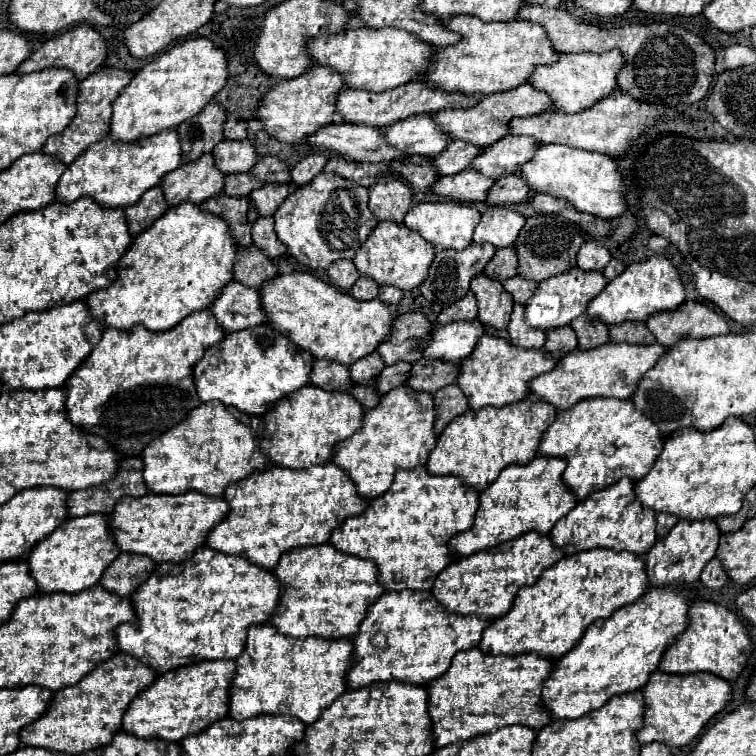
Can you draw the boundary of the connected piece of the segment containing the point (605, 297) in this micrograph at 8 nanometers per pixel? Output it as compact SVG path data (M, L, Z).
M650 256L630 264L624 274L608 282L608 286L590 302L588 314L600 318L604 324L622 324L628 320L646 322L656 312L676 310L684 302L684 284L678 268L666 256Z

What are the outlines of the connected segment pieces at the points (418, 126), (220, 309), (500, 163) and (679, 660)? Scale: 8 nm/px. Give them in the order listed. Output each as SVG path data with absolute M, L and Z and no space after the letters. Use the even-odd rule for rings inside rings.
M420 114L420 118L408 118L408 122L396 122L382 128L388 142L408 154L420 154L434 158L446 150L452 138L434 122L432 114Z
M230 282L220 292L220 298L212 304L210 310L226 332L238 332L252 326L268 324L260 292L240 282Z
M514 136L502 138L502 142L496 142L496 146L488 146L472 166L476 170L482 170L482 174L488 174L490 178L510 176L518 174L520 166L530 162L540 148L540 142L536 142L530 136Z
M698 600L690 606L690 628L694 630L680 636L676 646L672 646L664 654L660 662L660 672L666 674L710 672L724 680L736 680L752 654L752 640L744 622L734 612L730 612L720 604Z

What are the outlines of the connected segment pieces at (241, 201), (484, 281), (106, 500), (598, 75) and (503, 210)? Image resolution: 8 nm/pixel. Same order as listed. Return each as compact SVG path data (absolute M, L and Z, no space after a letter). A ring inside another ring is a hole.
M224 192L208 198L202 204L202 210L220 216L228 222L232 236L240 246L252 244L252 226L258 220L258 212L250 198L232 198Z
M478 274L476 278L472 278L470 290L476 294L478 300L480 322L490 328L504 330L510 322L510 314L514 306L514 300L504 290L504 286L484 274Z
M124 458L116 478L112 478L110 482L68 494L70 516L72 518L88 516L94 512L108 514L124 496L140 498L148 494L148 486L142 478L142 472L144 472L144 462L140 458Z
M612 50L608 54L560 54L560 62L552 66L538 66L536 74L532 74L532 86L538 90L546 90L552 94L552 100L556 102L554 110L560 112L582 112L596 104L598 100L606 98L618 88L618 72L624 66L624 56L618 50Z
M494 206L482 214L480 224L476 226L474 242L488 242L496 248L514 246L520 230L524 228L526 218L520 216L516 210L506 206Z

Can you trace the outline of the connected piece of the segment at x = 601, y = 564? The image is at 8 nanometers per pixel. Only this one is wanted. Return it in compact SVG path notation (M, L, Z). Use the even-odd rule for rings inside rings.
M594 548L586 552L578 552L572 556L562 558L556 562L556 566L544 570L540 576L540 582L536 586L522 588L520 594L516 596L516 602L512 604L512 610L504 616L494 620L482 634L480 650L486 654L540 654L552 660L562 658L570 648L574 648L582 636L584 630L598 618L610 618L618 608L636 602L650 586L648 576L646 576L646 566L644 558L636 556L632 552L614 552L608 548Z

